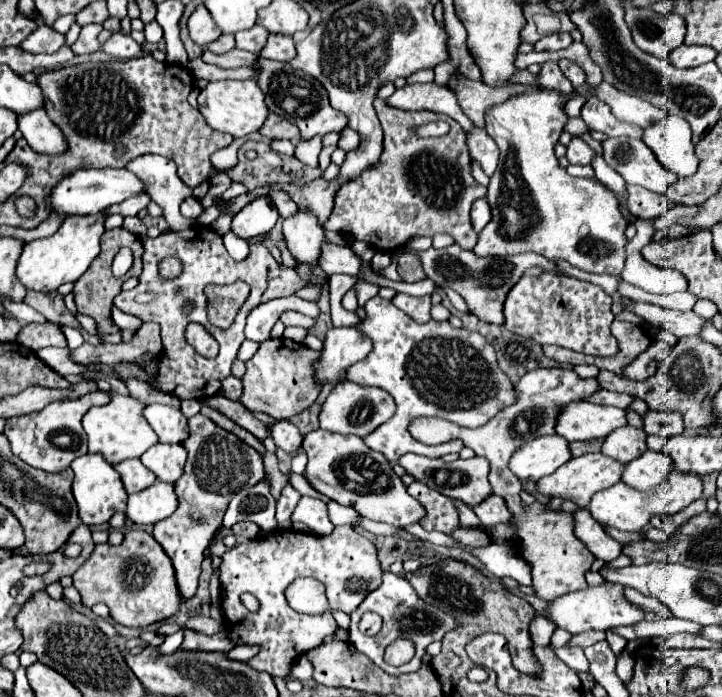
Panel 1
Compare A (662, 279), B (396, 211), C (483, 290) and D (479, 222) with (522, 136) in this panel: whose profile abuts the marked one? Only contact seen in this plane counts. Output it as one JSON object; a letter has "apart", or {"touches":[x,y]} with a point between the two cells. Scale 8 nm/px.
{"A":{"touches":[625,257]},"B":{"touches":[476,241]},"C":{"touches":[512,255]},"D":{"touches":[490,214]}}

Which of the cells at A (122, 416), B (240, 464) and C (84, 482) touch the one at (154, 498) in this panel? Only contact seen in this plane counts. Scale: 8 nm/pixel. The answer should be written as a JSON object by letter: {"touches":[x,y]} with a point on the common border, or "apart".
{"A":"apart","B":{"touches":[175,508]},"C":{"touches":[126,503]}}

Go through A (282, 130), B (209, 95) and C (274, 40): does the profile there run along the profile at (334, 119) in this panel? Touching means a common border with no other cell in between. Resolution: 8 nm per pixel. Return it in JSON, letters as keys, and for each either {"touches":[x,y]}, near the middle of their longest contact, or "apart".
{"A":{"touches":[288,122]},"B":{"touches":[263,93]},"C":{"touches":[272,60]}}

